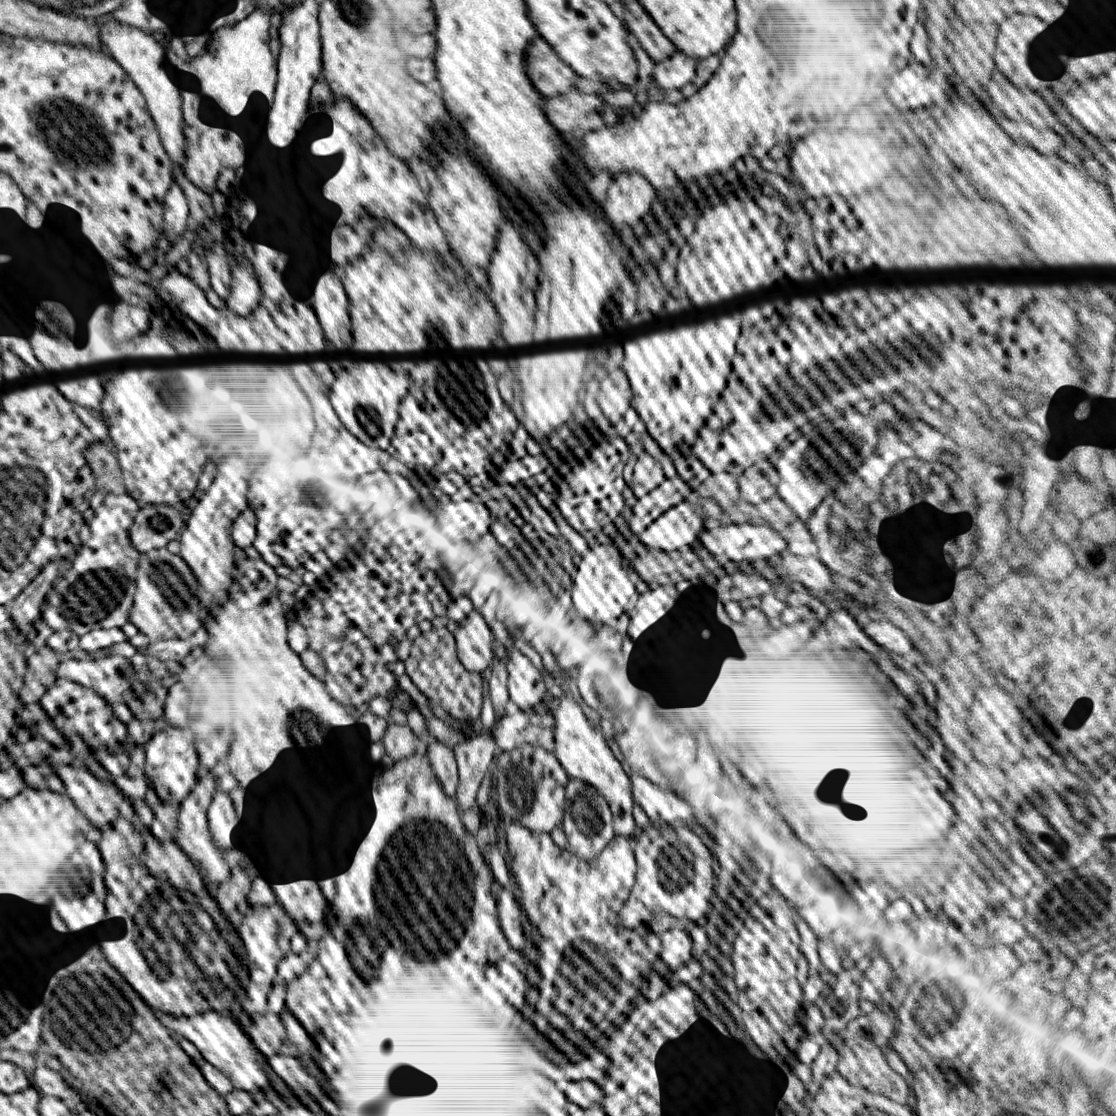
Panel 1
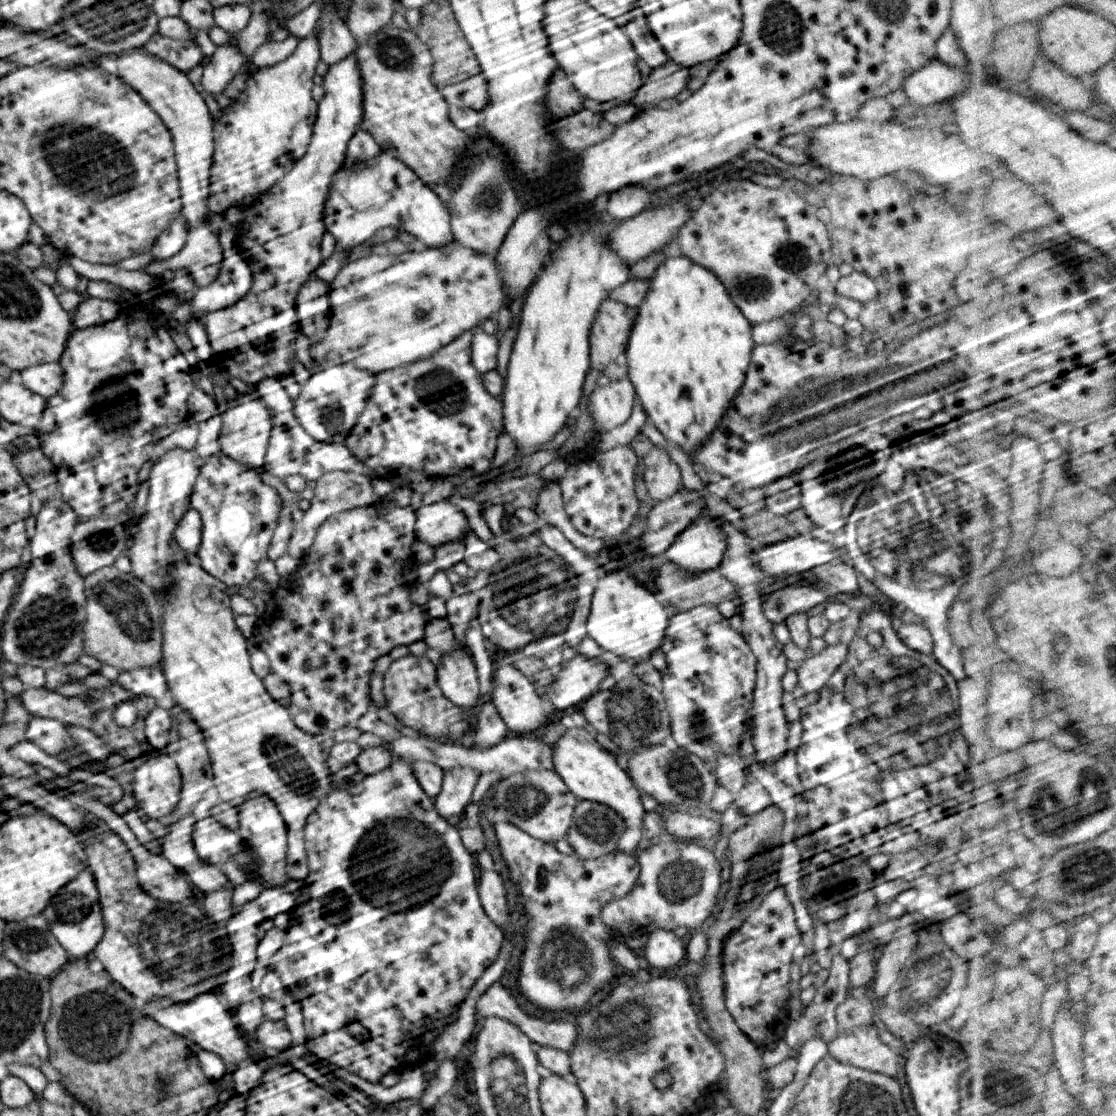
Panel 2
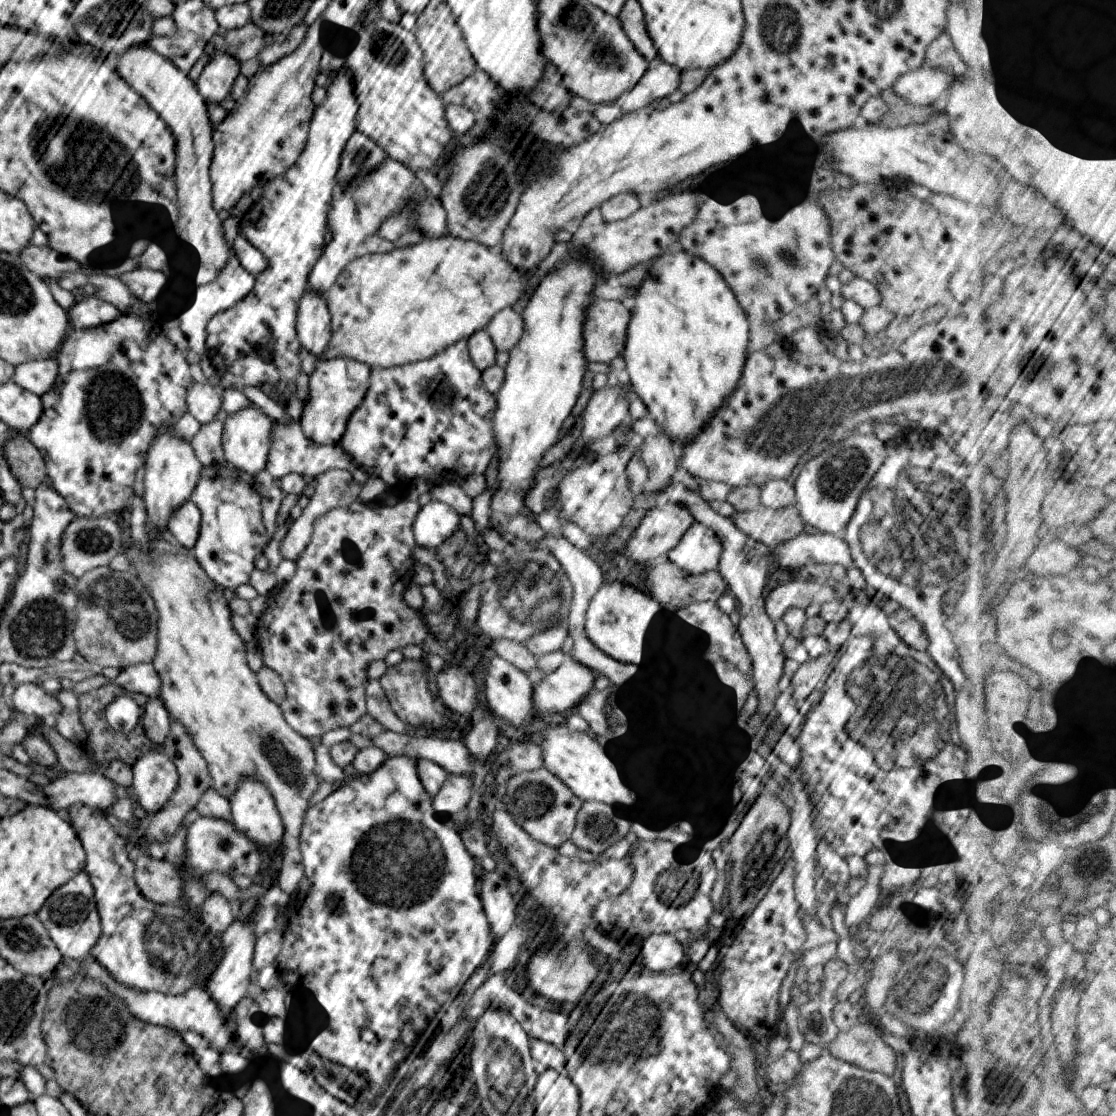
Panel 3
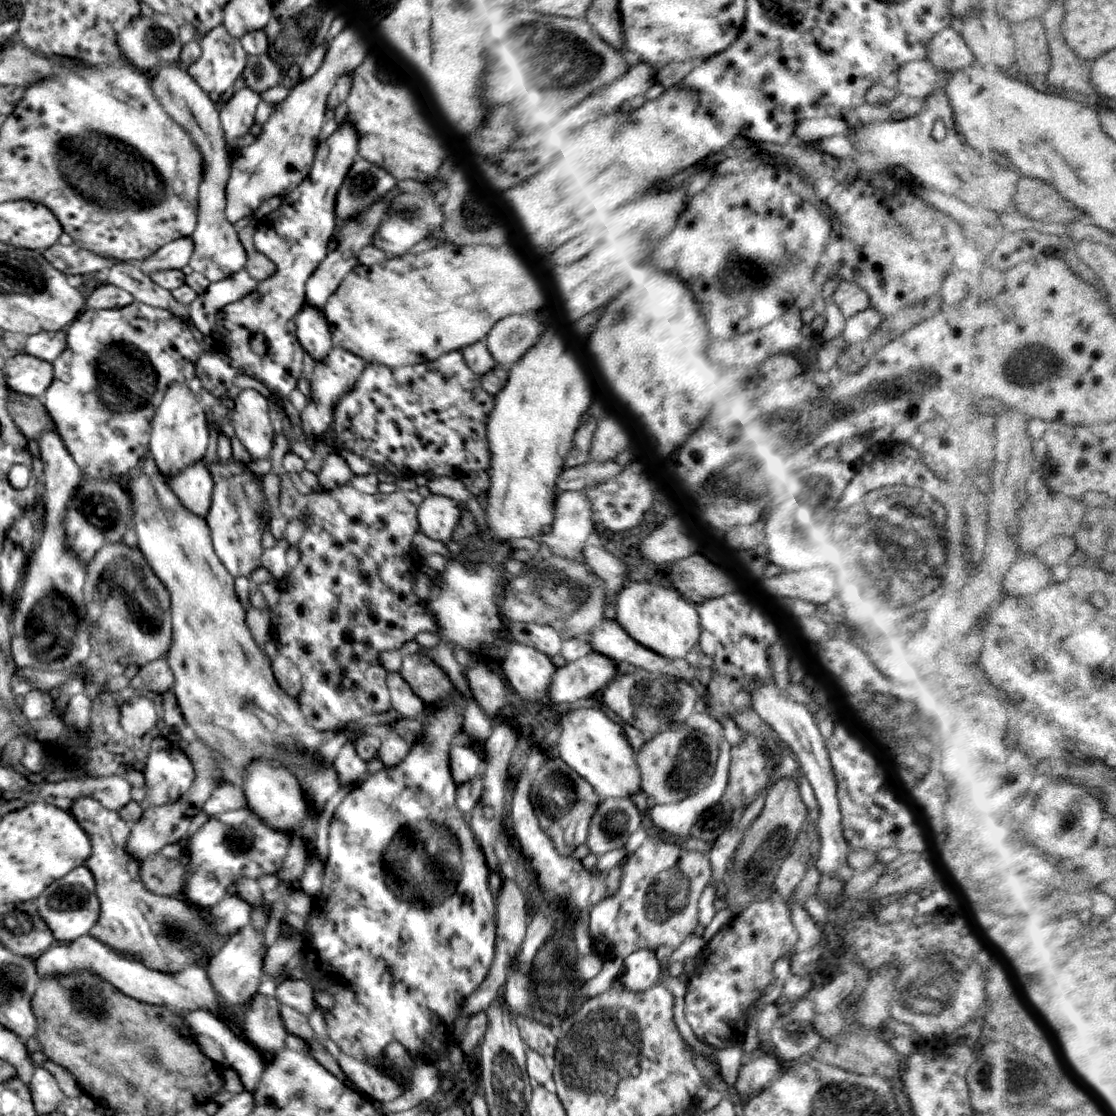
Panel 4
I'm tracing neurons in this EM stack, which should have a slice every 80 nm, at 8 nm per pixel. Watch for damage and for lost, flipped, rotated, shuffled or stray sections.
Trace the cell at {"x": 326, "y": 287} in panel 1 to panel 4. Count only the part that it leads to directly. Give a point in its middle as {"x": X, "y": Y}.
{"x": 314, "y": 337}

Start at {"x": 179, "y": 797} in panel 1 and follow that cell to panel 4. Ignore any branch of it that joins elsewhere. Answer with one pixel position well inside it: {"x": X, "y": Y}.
{"x": 169, "y": 774}

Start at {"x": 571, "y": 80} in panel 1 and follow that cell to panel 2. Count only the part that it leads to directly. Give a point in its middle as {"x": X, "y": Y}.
{"x": 562, "y": 99}

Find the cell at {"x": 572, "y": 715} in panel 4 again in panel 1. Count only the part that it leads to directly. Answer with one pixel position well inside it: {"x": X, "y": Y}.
{"x": 580, "y": 746}

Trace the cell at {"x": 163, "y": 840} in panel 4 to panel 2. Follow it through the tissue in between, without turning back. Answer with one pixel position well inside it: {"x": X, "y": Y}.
{"x": 187, "y": 747}

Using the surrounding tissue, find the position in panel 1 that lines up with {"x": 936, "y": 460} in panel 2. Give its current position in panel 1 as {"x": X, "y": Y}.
{"x": 923, "y": 449}

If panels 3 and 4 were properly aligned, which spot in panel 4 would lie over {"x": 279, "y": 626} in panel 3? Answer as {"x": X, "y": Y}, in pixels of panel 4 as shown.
{"x": 297, "y": 614}

